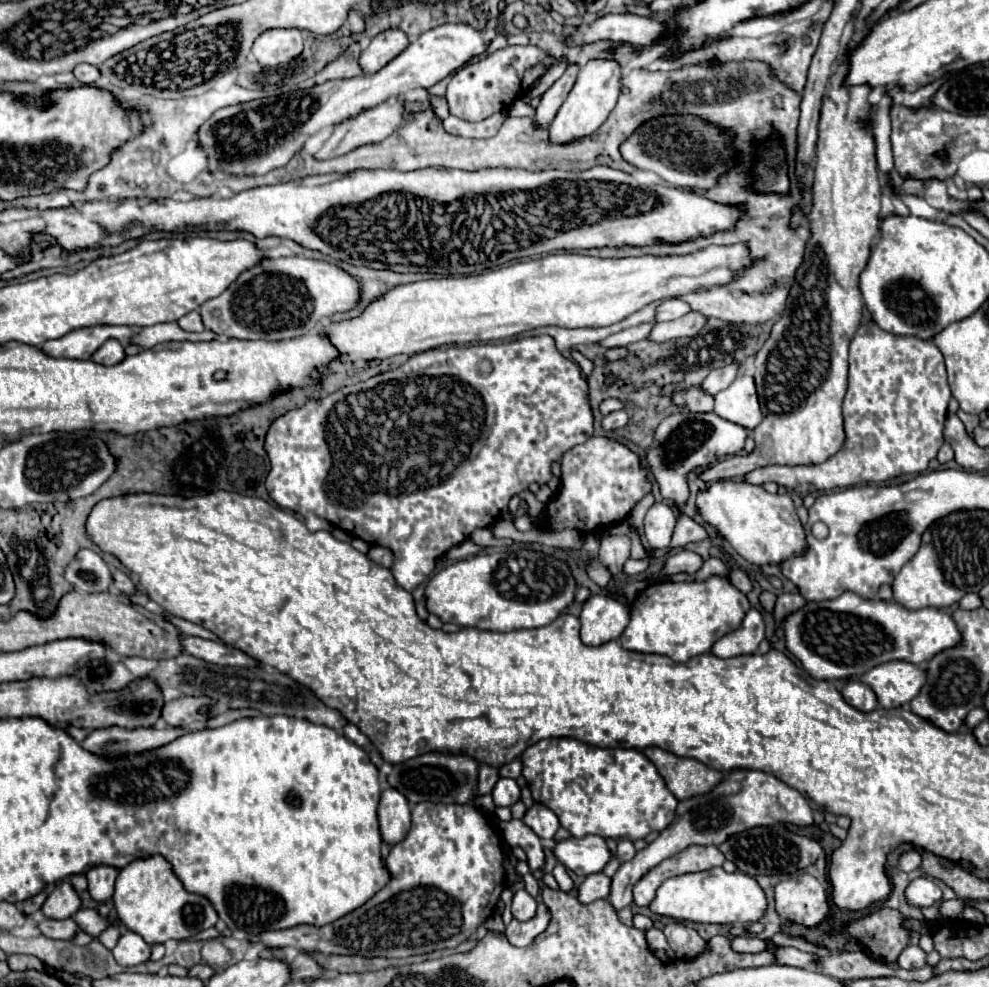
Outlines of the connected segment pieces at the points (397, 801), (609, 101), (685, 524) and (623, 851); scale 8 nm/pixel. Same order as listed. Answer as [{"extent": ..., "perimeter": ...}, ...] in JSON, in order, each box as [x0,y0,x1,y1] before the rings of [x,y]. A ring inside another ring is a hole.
[{"extent":[378,789,410,845],"perimeter":[[[386,789],[378,805],[378,821],[382,841],[388,845],[400,843],[410,829],[410,805],[396,789]]]},{"extent":[550,59,620,143],"perimeter":[[[590,59],[578,73],[578,79],[550,123],[550,139],[554,143],[570,143],[594,133],[610,115],[620,95],[620,65],[614,59]]]},{"extent":[654,515,708,557],"perimeter":[[[680,515],[678,517],[678,523],[676,523],[676,529],[674,529],[674,537],[672,537],[670,547],[664,549],[664,551],[654,551],[654,557],[664,557],[670,549],[684,547],[688,543],[698,543],[698,541],[704,541],[706,537],[708,537],[708,533],[704,531],[702,525],[698,525],[688,515]]]},{"extent":[618,839,636,863],"perimeter":[[[620,839],[620,841],[618,841],[618,859],[624,863],[624,861],[630,861],[634,855],[636,855],[636,849],[634,849],[632,841]]]}]

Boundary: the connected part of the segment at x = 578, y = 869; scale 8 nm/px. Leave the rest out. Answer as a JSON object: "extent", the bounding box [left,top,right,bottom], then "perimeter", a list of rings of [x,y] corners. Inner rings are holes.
{"extent":[552,835,610,877],"perimeter":[[[586,835],[582,839],[568,837],[556,841],[552,853],[566,869],[582,877],[600,873],[610,861],[610,849],[600,835]]]}

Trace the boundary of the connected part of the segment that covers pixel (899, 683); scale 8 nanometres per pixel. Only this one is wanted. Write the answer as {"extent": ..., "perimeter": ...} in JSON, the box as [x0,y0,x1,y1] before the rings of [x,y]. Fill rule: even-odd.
{"extent":[862,661,924,709],"perimeter":[[[888,661],[864,673],[862,681],[876,693],[880,707],[892,709],[910,703],[920,693],[924,669],[908,661]]]}

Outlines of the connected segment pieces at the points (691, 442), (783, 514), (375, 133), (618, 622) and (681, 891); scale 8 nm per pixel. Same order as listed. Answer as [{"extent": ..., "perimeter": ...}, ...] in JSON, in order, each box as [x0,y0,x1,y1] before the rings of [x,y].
[{"extent":[644,413,746,507],"perimeter":[[[674,413],[658,425],[644,463],[658,481],[662,497],[684,507],[690,495],[688,475],[696,469],[714,465],[720,457],[740,453],[744,449],[746,435],[744,427],[726,421],[716,413]]]},{"extent":[696,479,806,565],"perimeter":[[[720,479],[698,491],[696,505],[702,519],[752,565],[778,565],[806,549],[806,531],[800,525],[796,507],[786,493],[768,493],[762,485]]]},{"extent":[316,101,404,159],"perimeter":[[[384,101],[372,109],[364,109],[358,115],[342,121],[328,143],[316,153],[316,159],[328,159],[360,147],[360,143],[378,143],[402,125],[404,101]]]},{"extent":[580,595,630,645],"perimeter":[[[592,595],[580,613],[580,637],[586,645],[602,645],[618,639],[630,621],[630,605],[608,595]]]},{"extent":[650,867,768,925],"perimeter":[[[722,867],[666,879],[650,905],[654,913],[674,917],[678,921],[686,919],[694,923],[722,923],[722,925],[754,923],[762,919],[766,907],[768,907],[766,893],[762,891],[762,887],[756,883],[754,877],[740,871],[726,873]]]}]

